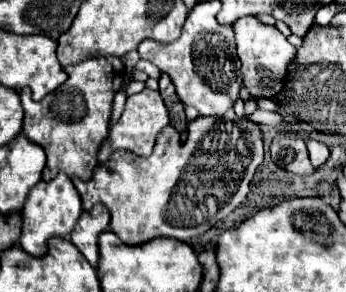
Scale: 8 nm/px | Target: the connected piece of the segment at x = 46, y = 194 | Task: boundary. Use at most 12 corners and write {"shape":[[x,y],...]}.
{"shape":[[70,178],[40,180],[22,208],[20,248],[40,258],[82,214]]}

